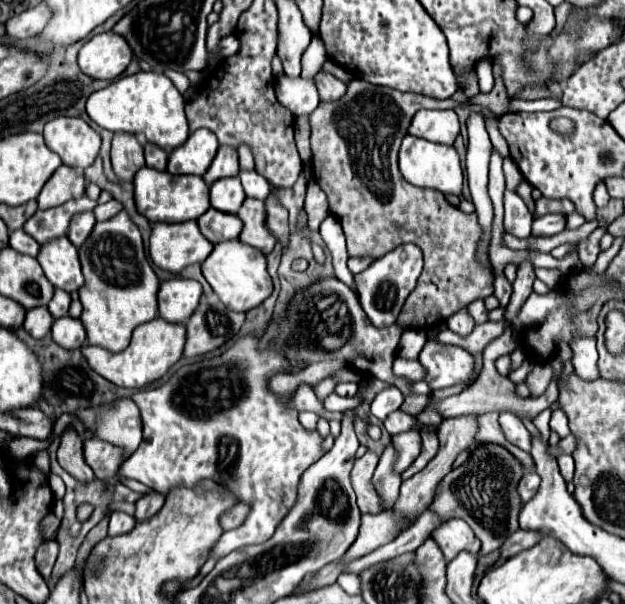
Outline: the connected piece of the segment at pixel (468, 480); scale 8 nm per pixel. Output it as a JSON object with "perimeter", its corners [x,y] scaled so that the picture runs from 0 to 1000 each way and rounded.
{"perimeter":[[[768,735],[752,748],[752,758],[742,765],[742,778],[726,775],[704,795],[688,844],[704,851],[707,864],[720,858],[742,858],[746,868],[758,877],[762,891],[771,897],[771,914],[765,917],[778,921],[797,911],[800,901],[829,877],[829,851],[835,841],[829,798],[835,788],[835,768],[806,738]]]}

